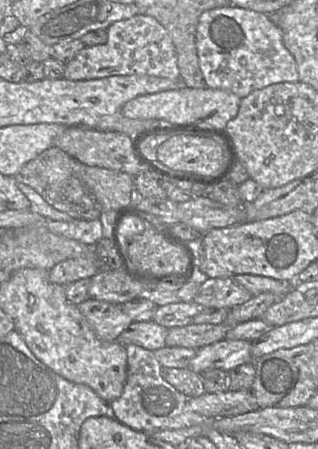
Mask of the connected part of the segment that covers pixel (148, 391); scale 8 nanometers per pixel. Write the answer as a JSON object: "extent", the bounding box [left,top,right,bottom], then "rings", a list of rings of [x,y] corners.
{"extent":[108,344,218,432],"rings":[[[127,344],[127,379],[119,398],[108,403],[110,415],[127,427],[151,432],[158,429],[182,429],[208,424],[218,418],[206,418],[194,412],[188,405],[189,398],[177,391],[162,376],[162,365],[154,356],[154,352]]]}

